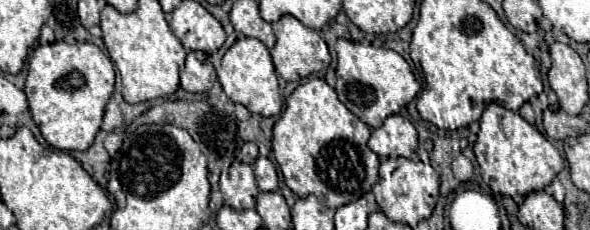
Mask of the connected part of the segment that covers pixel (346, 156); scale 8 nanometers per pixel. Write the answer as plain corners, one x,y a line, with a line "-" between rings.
311,78
293,90
293,94
287,100
285,112
273,126
273,156
281,166
287,186
297,196
305,198
309,194
315,194
321,200
321,204
335,210
343,204
365,196
379,180
379,158
367,148
369,136
371,128
365,122
361,122
361,118
353,116
349,108
345,108
345,104
337,98
337,92
323,78

